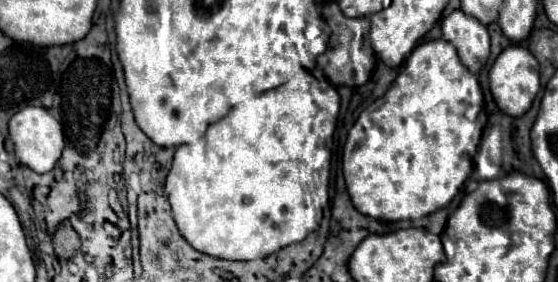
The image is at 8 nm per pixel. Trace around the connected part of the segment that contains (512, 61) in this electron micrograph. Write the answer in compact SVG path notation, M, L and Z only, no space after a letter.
M509 46L497 56L495 64L489 70L489 82L491 82L493 98L505 114L521 116L525 110L529 110L535 94L539 92L539 72L537 72L537 68L539 68L537 58L525 46Z

